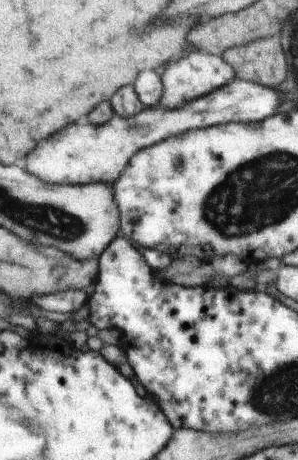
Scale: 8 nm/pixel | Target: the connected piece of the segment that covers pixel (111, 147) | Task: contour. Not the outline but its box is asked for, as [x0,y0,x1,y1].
[25,80,279,183]

